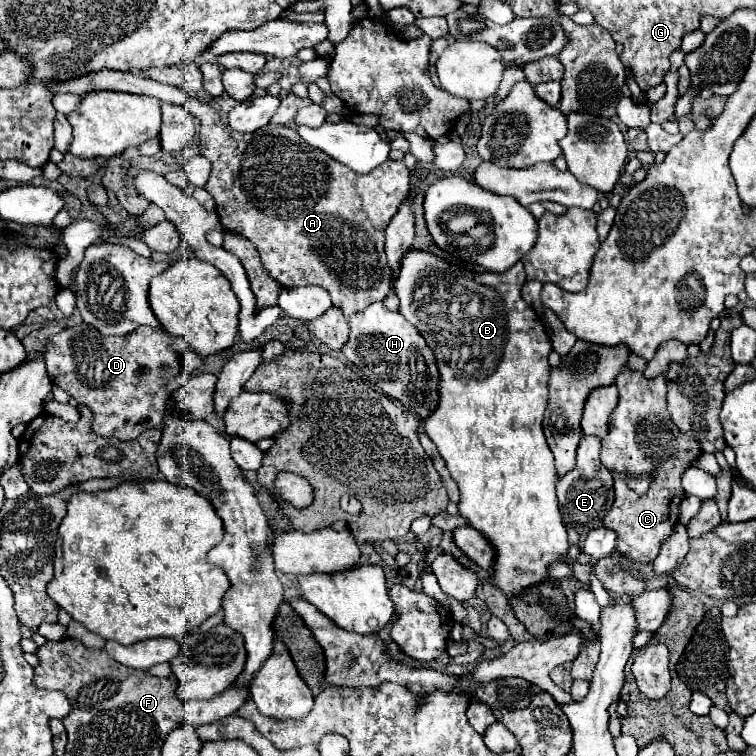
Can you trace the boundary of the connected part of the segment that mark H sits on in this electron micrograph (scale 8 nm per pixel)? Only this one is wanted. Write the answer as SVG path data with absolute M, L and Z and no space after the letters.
M382 301L372 303L364 311L350 319L350 339L342 347L344 357L360 371L360 375L376 385L384 395L402 403L406 411L416 415L420 421L432 413L438 405L438 383L440 371L436 357L426 345L418 329L404 319L404 315L386 309Z

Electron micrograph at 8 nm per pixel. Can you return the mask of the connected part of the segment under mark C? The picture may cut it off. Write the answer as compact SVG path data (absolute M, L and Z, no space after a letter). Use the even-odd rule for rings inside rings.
M622 369L616 377L620 401L608 423L608 437L602 441L600 463L612 471L614 479L614 505L604 519L604 527L612 529L616 537L616 551L632 561L654 561L660 553L660 545L672 535L678 523L680 503L684 489L680 475L700 457L700 445L680 431L666 409L666 379L646 379L640 371ZM652 473L654 479L648 493L638 495L626 485L626 475Z

